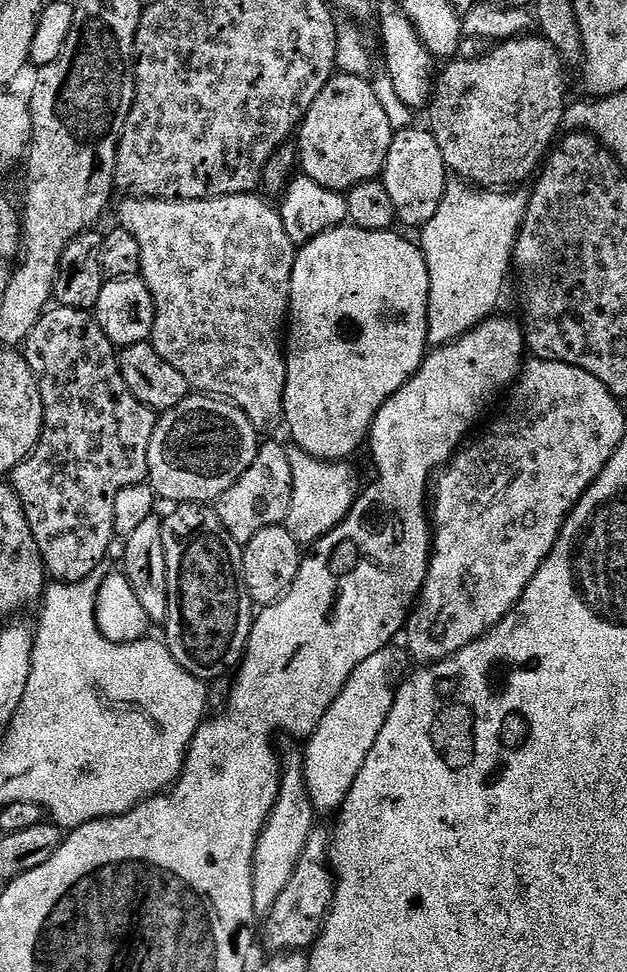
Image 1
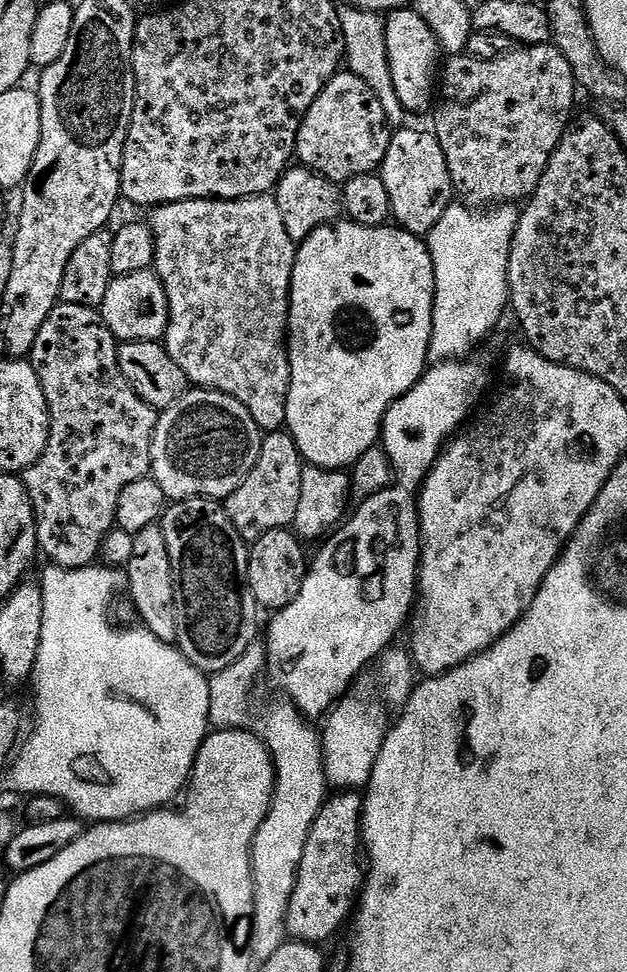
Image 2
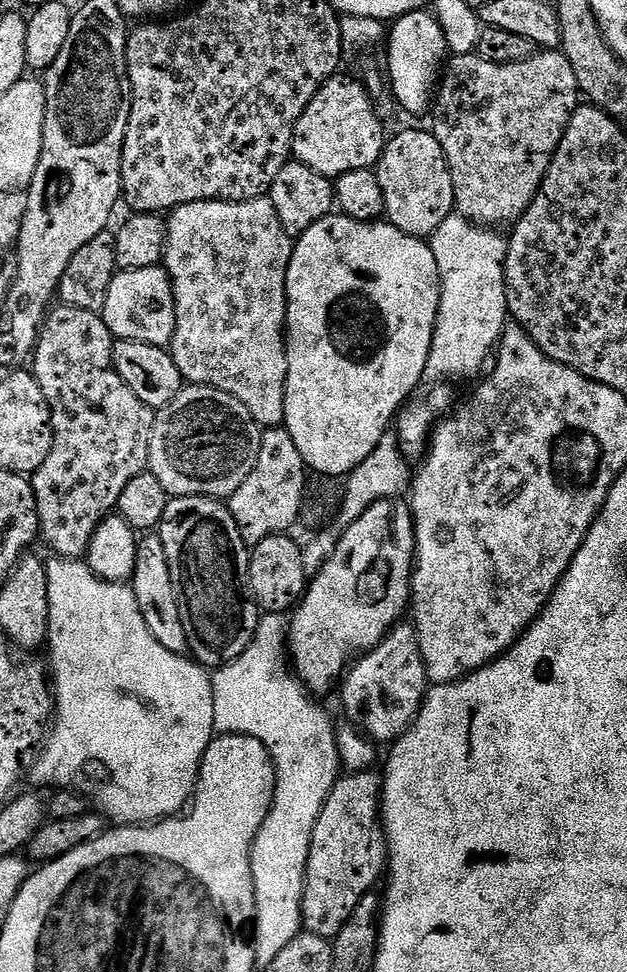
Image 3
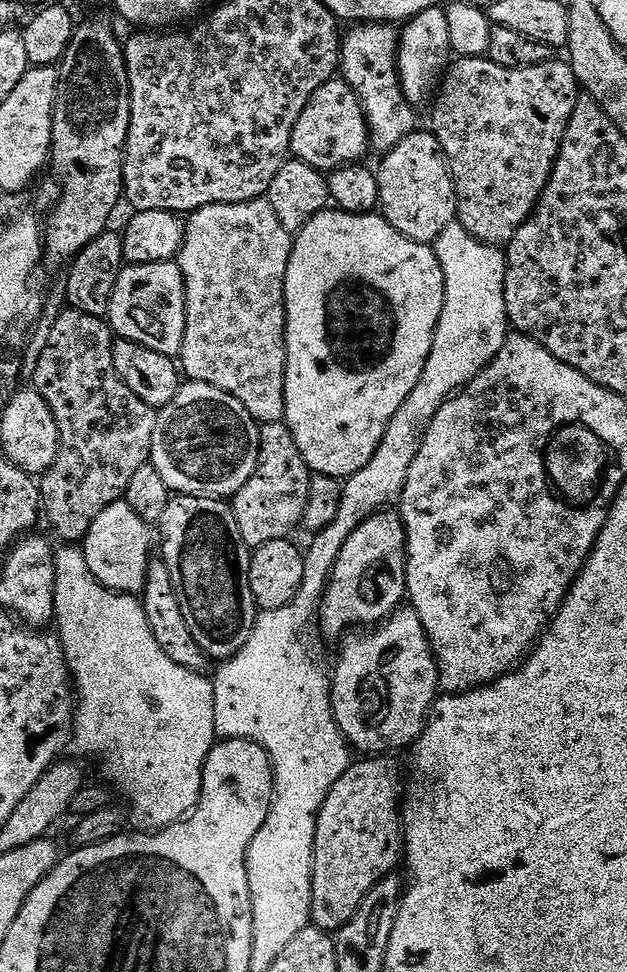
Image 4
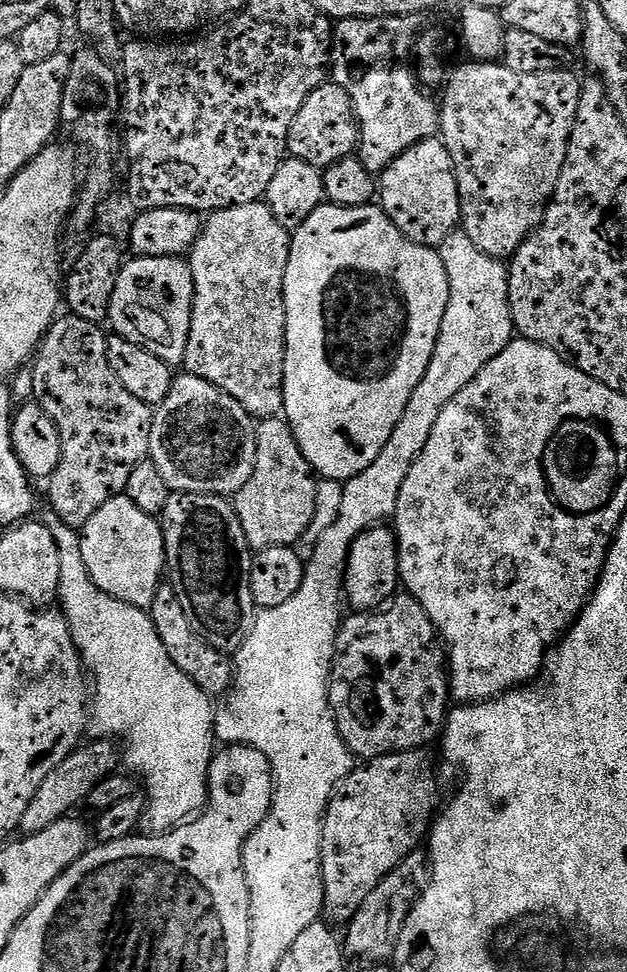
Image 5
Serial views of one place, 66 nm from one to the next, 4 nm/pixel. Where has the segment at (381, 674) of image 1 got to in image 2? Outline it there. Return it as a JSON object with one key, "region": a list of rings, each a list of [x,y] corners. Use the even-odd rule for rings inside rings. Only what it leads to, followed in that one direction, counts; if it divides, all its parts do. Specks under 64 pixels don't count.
{"region":[[[349,691],[323,721],[324,773],[329,785],[336,790],[360,790],[368,785],[390,727],[385,705],[375,695],[356,691]]]}

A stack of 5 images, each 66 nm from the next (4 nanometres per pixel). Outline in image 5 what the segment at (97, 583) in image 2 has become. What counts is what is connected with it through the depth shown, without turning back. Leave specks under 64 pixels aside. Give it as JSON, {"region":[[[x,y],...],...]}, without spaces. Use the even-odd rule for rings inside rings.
{"region":[[[48,510],[45,512],[45,516],[42,516],[42,522],[50,530],[50,534],[55,538],[56,545],[58,546],[58,570],[60,571],[60,595],[58,597],[58,604],[63,611],[64,619],[68,621],[69,634],[72,636],[73,643],[76,644],[76,651],[80,654],[87,675],[90,677],[91,687],[94,689],[90,696],[90,732],[93,732],[91,735],[96,738],[117,738],[116,736],[125,736],[125,738],[128,739],[128,764],[133,768],[131,771],[135,773],[137,777],[144,776],[144,784],[142,780],[142,792],[146,797],[146,803],[144,805],[144,813],[140,819],[139,831],[150,836],[163,836],[164,833],[171,832],[172,829],[179,828],[181,824],[191,821],[193,817],[203,812],[207,805],[208,767],[214,755],[214,747],[212,748],[212,744],[214,745],[213,697],[205,693],[203,689],[196,685],[191,678],[187,677],[182,670],[178,670],[177,666],[174,666],[169,655],[166,654],[166,649],[162,641],[158,638],[158,633],[154,628],[154,622],[145,609],[135,608],[126,602],[122,602],[118,598],[114,598],[110,594],[106,594],[88,577],[88,571],[82,562],[79,531],[64,524],[63,520],[60,519],[54,511]],[[115,664],[120,667],[120,676],[124,679],[120,684],[120,688],[124,692],[119,692],[119,690],[116,689],[116,680],[112,677],[116,672]]]}

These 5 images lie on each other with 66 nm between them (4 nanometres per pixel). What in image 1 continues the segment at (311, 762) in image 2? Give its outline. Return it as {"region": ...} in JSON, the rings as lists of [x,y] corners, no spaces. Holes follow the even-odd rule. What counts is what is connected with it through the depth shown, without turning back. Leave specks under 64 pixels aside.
{"region":[[[292,752],[288,757],[283,757],[278,798],[274,802],[274,810],[269,814],[268,821],[264,823],[264,828],[260,832],[256,853],[252,859],[252,885],[257,913],[267,914],[278,902],[282,890],[286,890],[286,882],[290,882],[290,874],[294,874],[298,858],[302,858],[302,850],[317,823],[316,819],[318,813],[312,806],[308,786],[304,781],[304,762],[301,753]]]}

